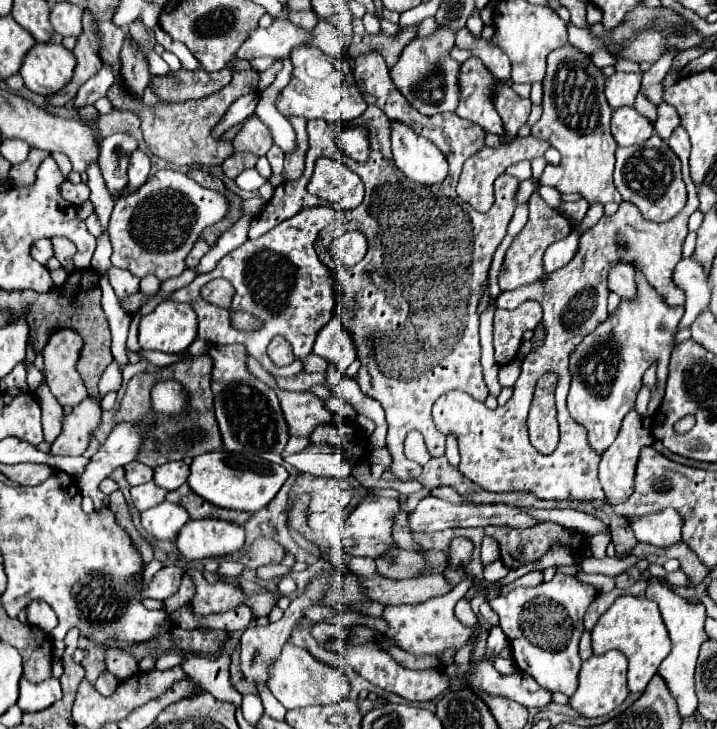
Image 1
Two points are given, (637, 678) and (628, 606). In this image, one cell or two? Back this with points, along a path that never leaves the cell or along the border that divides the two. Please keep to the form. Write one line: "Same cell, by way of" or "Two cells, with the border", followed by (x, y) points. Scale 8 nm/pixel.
Same cell, by way of (643, 649), (635, 628)

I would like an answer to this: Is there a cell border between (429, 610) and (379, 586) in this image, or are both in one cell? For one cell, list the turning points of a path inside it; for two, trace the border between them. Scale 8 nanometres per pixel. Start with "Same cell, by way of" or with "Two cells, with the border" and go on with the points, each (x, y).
Two cells, with the border (385, 605), (389, 603), (395, 603), (396, 605), (419, 604), (433, 597), (440, 597), (446, 595), (448, 592), (451, 592), (453, 588)

